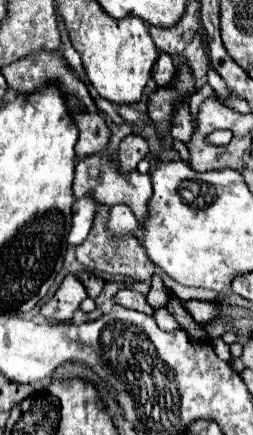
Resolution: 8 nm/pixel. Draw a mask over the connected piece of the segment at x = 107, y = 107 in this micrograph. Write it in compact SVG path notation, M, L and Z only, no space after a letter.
M89 82L88 86L89 93L91 97L95 100L97 107L100 111L107 114L114 121L116 125L120 125L123 121L122 117L118 114L117 106L111 102L101 98L95 87Z

